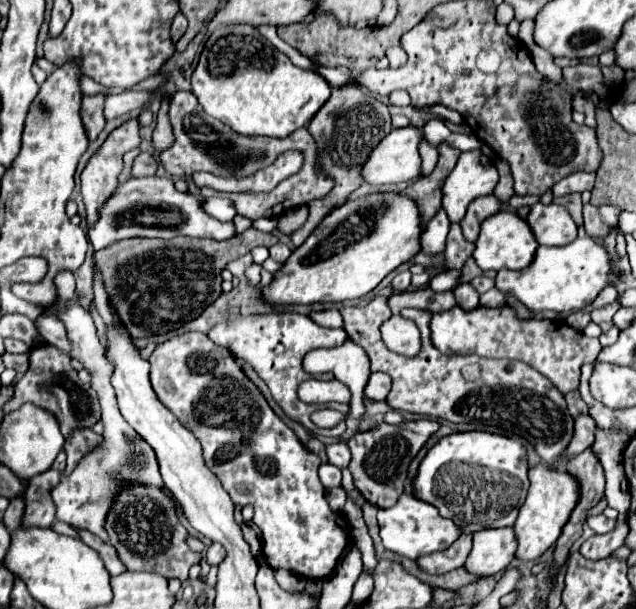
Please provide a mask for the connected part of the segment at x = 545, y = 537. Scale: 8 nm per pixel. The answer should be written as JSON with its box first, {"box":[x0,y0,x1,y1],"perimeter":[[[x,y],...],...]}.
{"box":[512,464,578,562],"perimeter":[[[538,464],[538,466],[530,468],[528,476],[530,476],[528,498],[522,504],[518,520],[512,526],[514,534],[516,534],[516,542],[518,542],[514,556],[522,562],[536,560],[548,548],[554,546],[570,510],[574,510],[574,502],[578,502],[578,494],[574,494],[574,478],[570,478],[570,474],[566,474],[566,470],[548,470],[546,464]]]}

